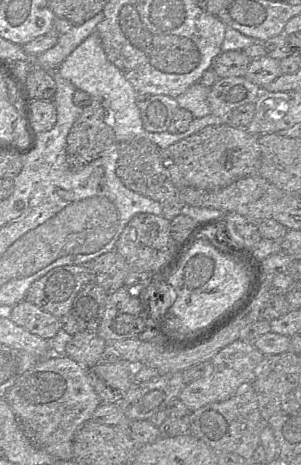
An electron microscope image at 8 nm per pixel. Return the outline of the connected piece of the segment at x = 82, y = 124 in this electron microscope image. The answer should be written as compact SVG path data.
M91 99L67 136L67 162L73 169L82 169L115 142L114 131L106 123L105 109L98 100Z

